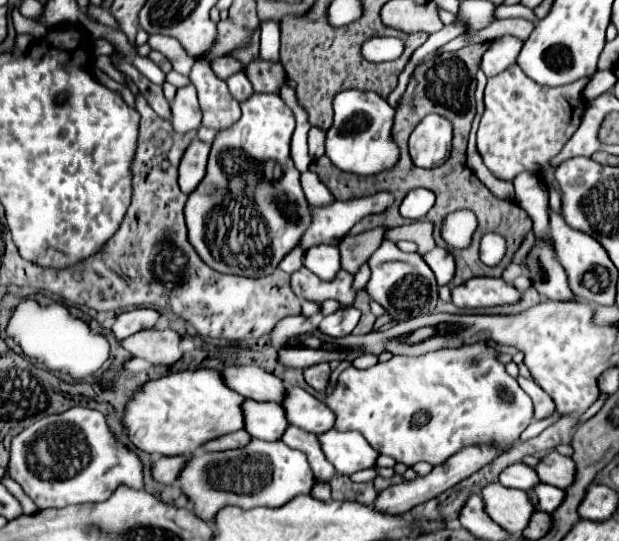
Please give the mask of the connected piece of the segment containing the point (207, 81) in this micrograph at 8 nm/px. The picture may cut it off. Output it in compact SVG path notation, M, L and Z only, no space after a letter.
M198 58L188 74L190 82L198 90L198 100L202 108L202 124L214 130L222 130L232 126L240 118L240 106L230 96L226 82L222 82L214 70L210 70L210 62Z

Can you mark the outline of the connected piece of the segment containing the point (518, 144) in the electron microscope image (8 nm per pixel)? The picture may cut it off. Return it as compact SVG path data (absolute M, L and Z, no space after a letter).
M518 64L494 78L488 78L484 92L486 110L478 128L478 152L482 154L488 170L506 182L514 182L522 172L534 172L542 182L560 192L550 160L560 154L562 146L570 140L570 134L578 130L578 122L582 122L582 114L586 110L582 90L588 80L590 78L582 78L566 86L548 88L528 78Z

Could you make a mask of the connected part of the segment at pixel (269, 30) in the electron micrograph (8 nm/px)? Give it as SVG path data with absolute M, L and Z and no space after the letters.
M262 22L262 46L260 46L260 56L270 62L280 62L280 26L276 22Z

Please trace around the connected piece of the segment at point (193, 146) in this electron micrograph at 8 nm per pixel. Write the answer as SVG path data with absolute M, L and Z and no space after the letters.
M192 140L190 146L186 148L186 154L182 156L182 162L178 166L178 184L180 190L188 196L192 194L192 190L200 184L200 180L204 178L206 172L206 160L208 160L208 152L210 152L210 144L202 142L202 140Z

